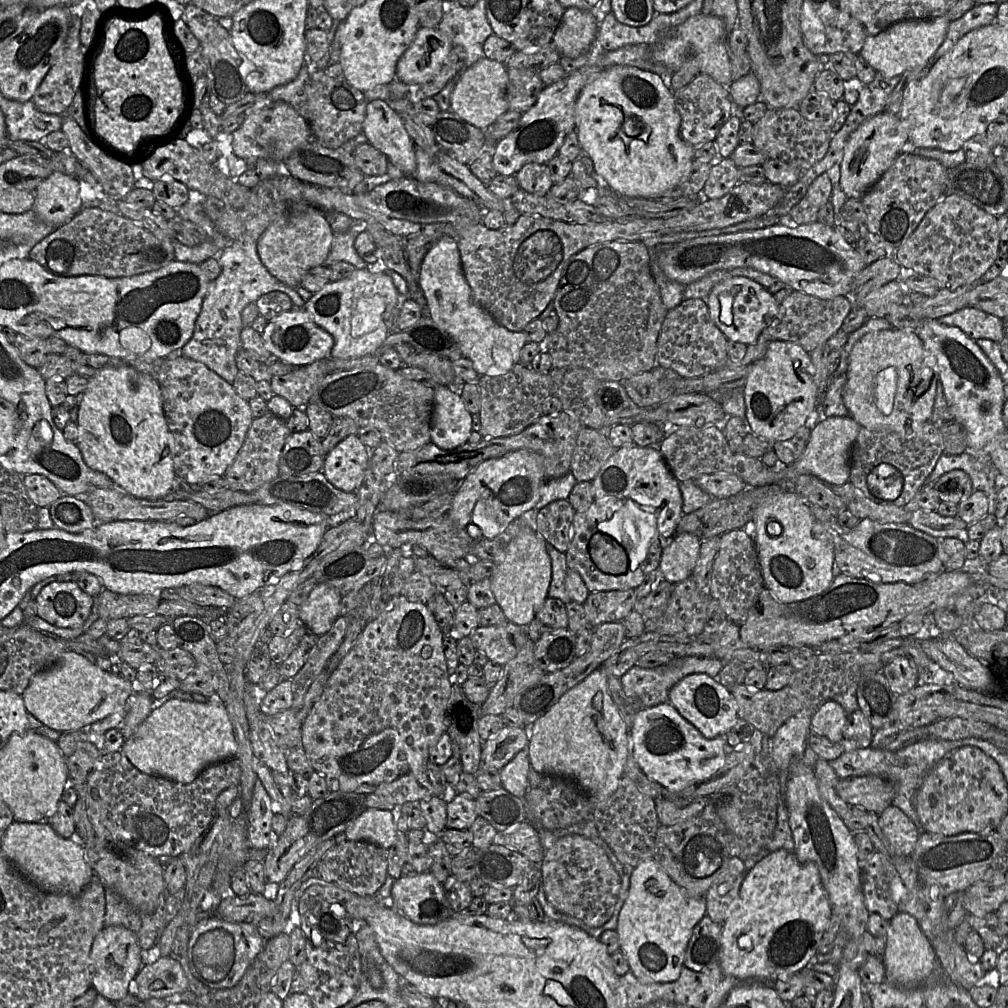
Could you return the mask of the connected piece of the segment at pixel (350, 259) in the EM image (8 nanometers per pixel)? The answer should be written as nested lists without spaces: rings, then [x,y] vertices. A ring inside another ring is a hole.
[[[356,222],[351,229],[343,233],[334,233],[330,252],[323,265],[330,267],[336,262],[345,261],[357,269],[367,269],[366,263],[355,249],[356,237],[366,230],[366,222]]]

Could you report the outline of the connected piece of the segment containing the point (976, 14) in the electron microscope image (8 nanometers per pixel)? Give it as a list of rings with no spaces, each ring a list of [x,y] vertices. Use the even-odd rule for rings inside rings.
[[[987,3],[976,4],[967,11],[961,18],[950,22],[945,40],[937,49],[934,59],[926,65],[927,74],[936,61],[947,53],[954,45],[968,32],[995,23],[999,4]]]

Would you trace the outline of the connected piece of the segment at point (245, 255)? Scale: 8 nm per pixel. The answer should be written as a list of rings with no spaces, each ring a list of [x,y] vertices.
[[[252,240],[233,241],[224,249],[220,249],[208,241],[192,247],[173,241],[173,247],[174,260],[199,265],[209,258],[215,258],[221,267],[219,277],[210,283],[201,312],[195,323],[192,338],[182,347],[179,355],[203,363],[232,385],[239,372],[235,358],[241,349],[240,334],[245,327],[241,320],[243,309],[247,305],[255,303],[262,295],[272,291],[283,292],[289,296],[294,308],[304,308],[306,302],[297,292],[297,288],[287,286],[267,270],[258,255],[257,243]]]

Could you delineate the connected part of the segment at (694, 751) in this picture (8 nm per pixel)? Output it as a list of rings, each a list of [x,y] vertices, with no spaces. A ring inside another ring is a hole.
[[[670,703],[642,709],[630,729],[632,755],[652,781],[668,791],[678,792],[704,782],[724,765],[730,751],[724,736],[707,739],[687,722]]]

